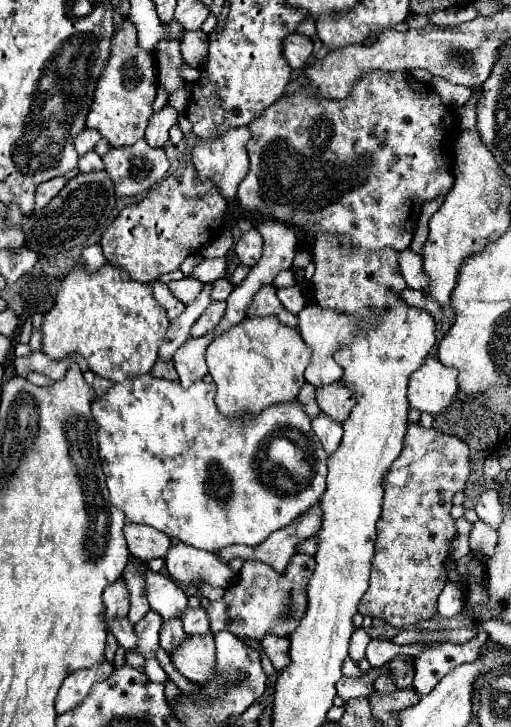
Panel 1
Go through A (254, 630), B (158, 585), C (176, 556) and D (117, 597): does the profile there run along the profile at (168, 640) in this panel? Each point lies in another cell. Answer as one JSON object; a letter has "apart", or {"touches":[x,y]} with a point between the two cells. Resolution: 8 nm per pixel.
{"A":"apart","B":{"touches":[171,617]},"C":"apart","D":"apart"}

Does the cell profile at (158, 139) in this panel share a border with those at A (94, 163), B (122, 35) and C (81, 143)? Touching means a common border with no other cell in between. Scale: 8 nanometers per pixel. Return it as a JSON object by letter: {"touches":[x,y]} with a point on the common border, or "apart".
{"A":"apart","B":{"touches":[147,125]},"C":"apart"}

